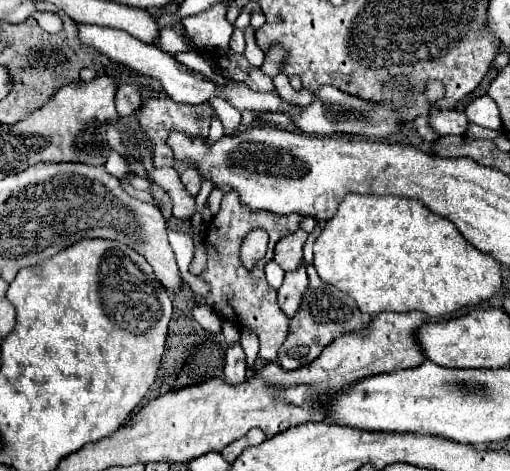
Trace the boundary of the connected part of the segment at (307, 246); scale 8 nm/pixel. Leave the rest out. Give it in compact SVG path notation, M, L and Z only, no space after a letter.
M318 224L314 231L308 235L308 238L303 246L303 258L306 264L313 263L313 243L317 236L321 233L322 227Z

